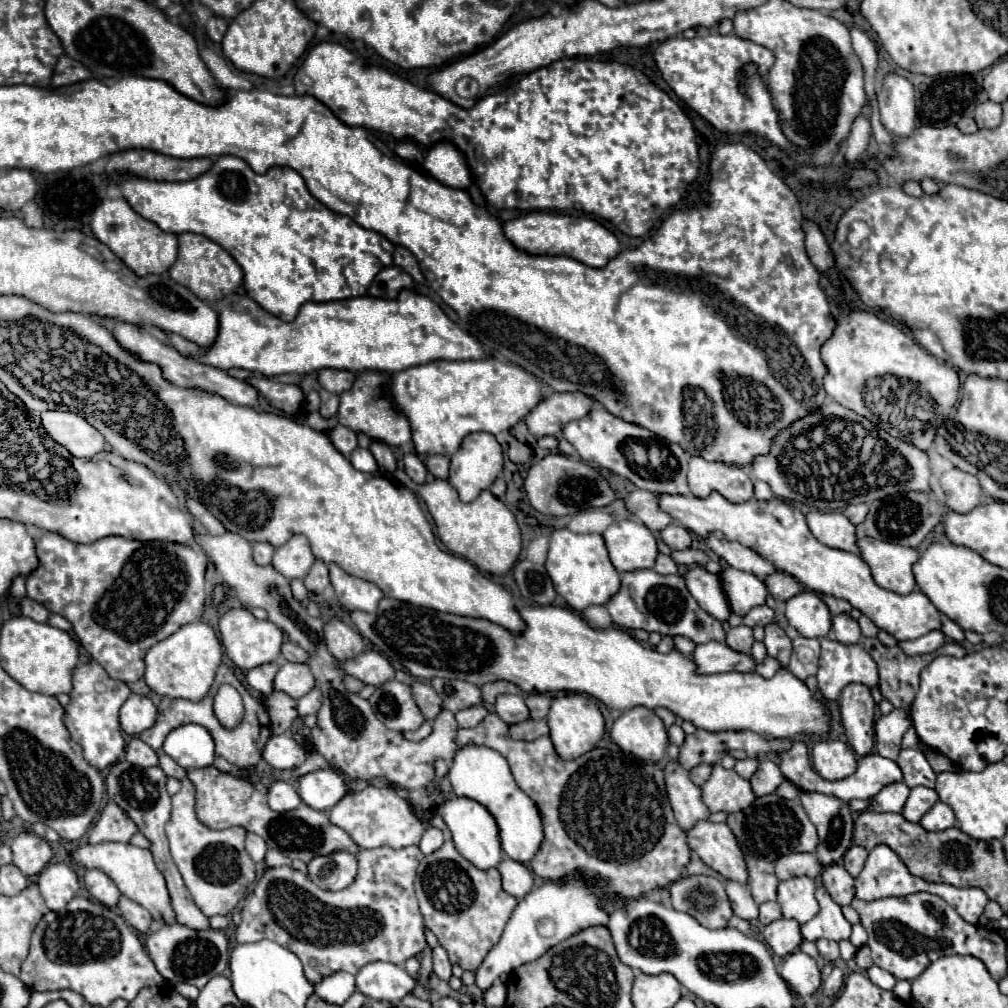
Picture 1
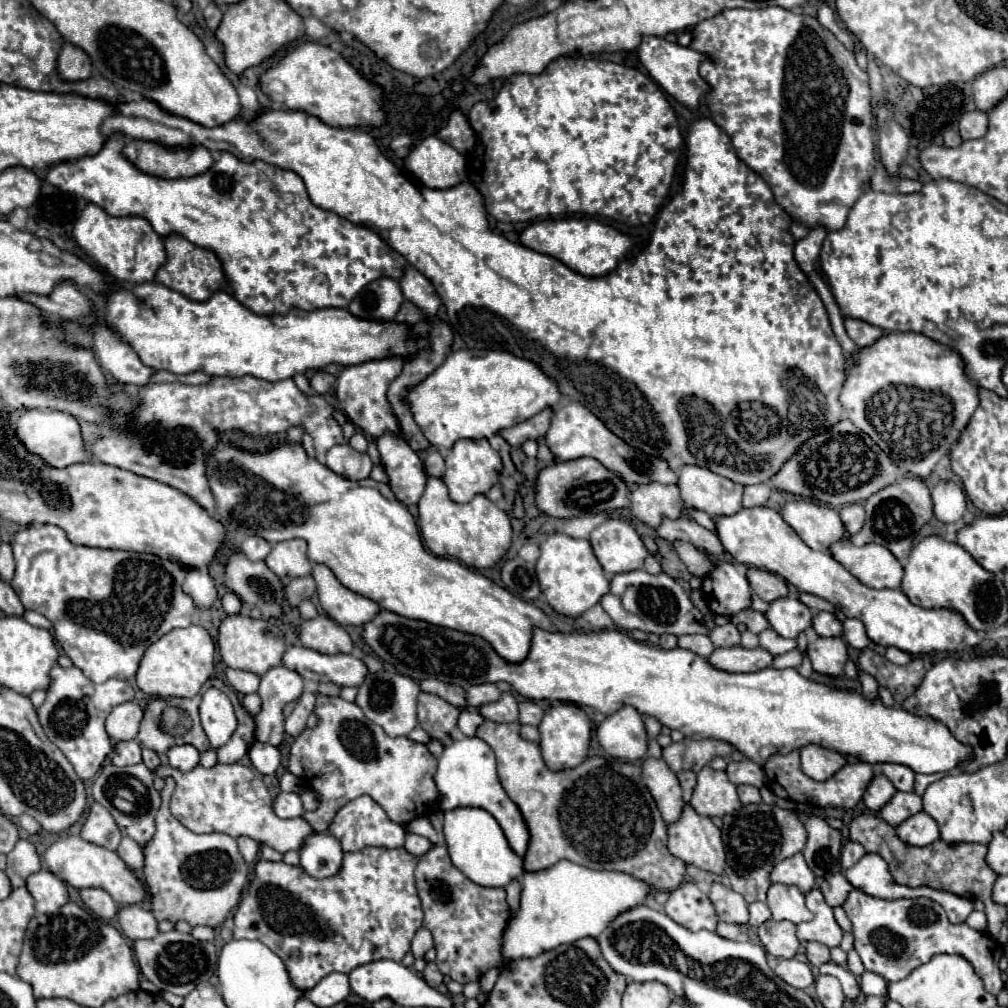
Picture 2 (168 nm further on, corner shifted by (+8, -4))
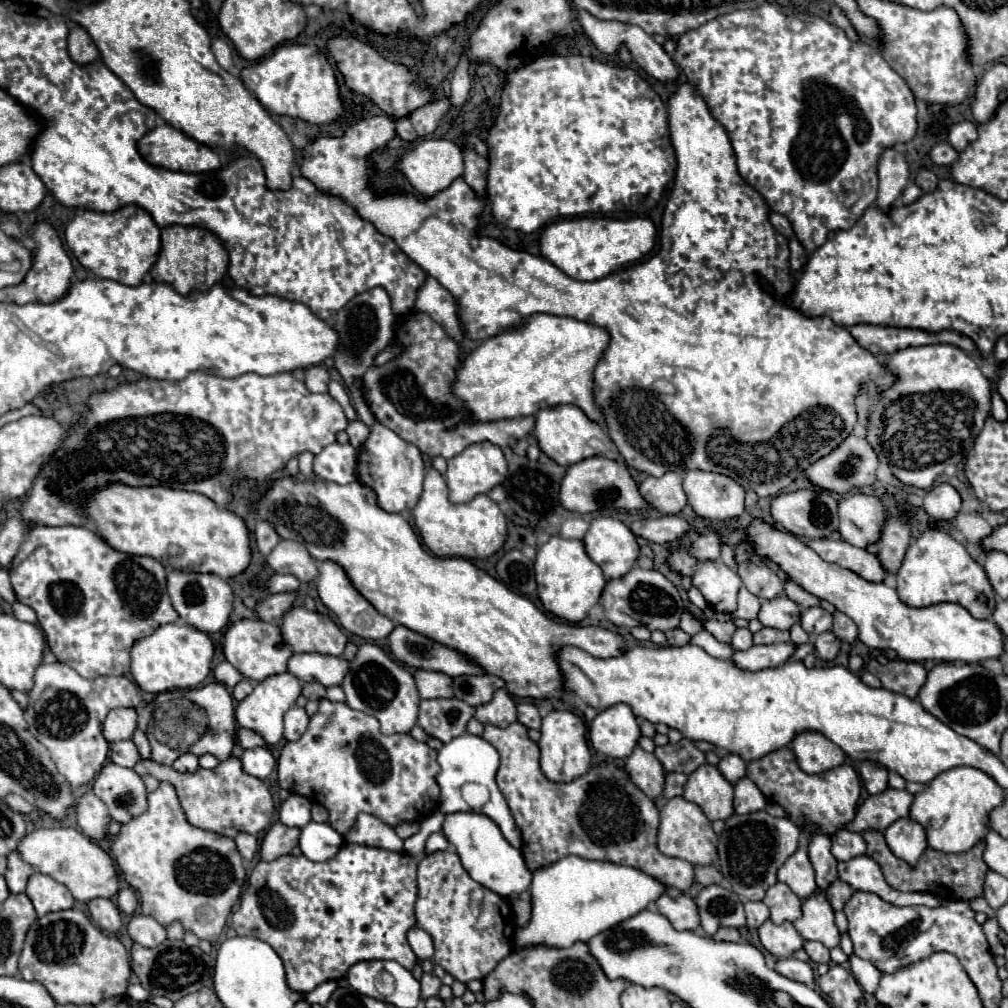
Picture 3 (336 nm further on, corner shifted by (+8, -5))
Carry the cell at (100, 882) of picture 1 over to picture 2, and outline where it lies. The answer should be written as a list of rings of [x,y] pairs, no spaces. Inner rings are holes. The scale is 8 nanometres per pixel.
[[[85,888],[85,890],[81,890],[81,900],[101,920],[111,920],[117,914],[117,910],[119,910],[117,902],[107,892],[101,892],[99,888]]]

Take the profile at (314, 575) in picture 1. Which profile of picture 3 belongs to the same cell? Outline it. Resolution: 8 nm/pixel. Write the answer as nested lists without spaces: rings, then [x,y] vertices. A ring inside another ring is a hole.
[[[299,591],[269,595],[267,599],[263,599],[263,601],[257,605],[259,619],[263,619],[263,621],[277,621],[277,619],[283,617],[297,601],[299,601]]]

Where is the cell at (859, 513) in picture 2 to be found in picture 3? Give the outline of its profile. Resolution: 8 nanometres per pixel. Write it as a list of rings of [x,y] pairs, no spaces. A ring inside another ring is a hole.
[[[847,493],[839,503],[839,533],[855,547],[867,547],[879,539],[885,509],[879,499],[863,493]]]

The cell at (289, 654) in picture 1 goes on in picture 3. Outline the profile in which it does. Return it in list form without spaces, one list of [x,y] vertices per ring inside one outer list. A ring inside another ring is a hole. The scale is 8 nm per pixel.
[[[295,653],[289,659],[289,673],[297,679],[315,679],[325,687],[341,685],[345,673],[349,673],[349,661],[343,657],[319,655],[319,653]]]

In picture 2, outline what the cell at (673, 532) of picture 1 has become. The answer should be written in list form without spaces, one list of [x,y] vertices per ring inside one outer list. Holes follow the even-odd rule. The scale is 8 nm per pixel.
[[[673,542],[679,558],[683,560],[683,564],[687,566],[687,570],[697,576],[697,578],[703,578],[707,576],[713,568],[715,568],[715,562],[699,548],[695,548],[693,544],[689,542]]]

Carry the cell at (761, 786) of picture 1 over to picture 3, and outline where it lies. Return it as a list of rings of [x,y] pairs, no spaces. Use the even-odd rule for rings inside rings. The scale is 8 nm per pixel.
[[[743,777],[741,781],[735,783],[735,813],[745,815],[745,813],[761,811],[765,809],[765,805],[767,801],[763,793],[757,789],[757,785],[749,777]]]

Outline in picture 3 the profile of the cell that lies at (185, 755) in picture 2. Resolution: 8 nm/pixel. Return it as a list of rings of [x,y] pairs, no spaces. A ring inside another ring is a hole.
[[[183,753],[175,759],[173,769],[179,771],[179,773],[193,773],[193,771],[199,769],[199,759],[193,753]]]

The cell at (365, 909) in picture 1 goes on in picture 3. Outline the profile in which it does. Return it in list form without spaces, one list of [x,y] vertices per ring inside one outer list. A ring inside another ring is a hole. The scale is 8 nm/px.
[[[343,845],[341,851],[323,863],[313,863],[307,857],[299,855],[283,855],[271,863],[267,861],[259,861],[249,877],[249,885],[241,895],[241,905],[239,909],[231,915],[231,927],[237,931],[237,935],[245,935],[245,937],[257,937],[265,943],[269,943],[277,955],[283,959],[285,965],[285,973],[287,973],[287,983],[293,991],[299,993],[309,993],[313,991],[317,985],[321,985],[323,981],[331,981],[331,979],[343,979],[347,975],[347,971],[359,963],[359,961],[371,961],[371,959],[393,959],[397,963],[401,963],[405,969],[413,969],[413,965],[417,963],[417,957],[413,953],[413,949],[407,943],[407,931],[415,925],[415,901],[417,901],[417,859],[413,855],[405,855],[405,853],[393,853],[387,849],[373,849],[367,845]]]

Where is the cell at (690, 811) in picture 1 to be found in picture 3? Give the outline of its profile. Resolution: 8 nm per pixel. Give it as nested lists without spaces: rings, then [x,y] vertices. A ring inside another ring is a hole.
[[[637,747],[625,761],[625,771],[629,773],[631,781],[651,799],[657,801],[665,789],[665,769],[653,757],[653,753],[643,751]]]

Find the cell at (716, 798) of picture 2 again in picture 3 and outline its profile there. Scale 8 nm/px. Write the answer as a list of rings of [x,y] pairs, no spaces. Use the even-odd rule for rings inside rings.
[[[709,763],[689,775],[683,797],[701,807],[707,819],[727,819],[733,815],[733,785]]]

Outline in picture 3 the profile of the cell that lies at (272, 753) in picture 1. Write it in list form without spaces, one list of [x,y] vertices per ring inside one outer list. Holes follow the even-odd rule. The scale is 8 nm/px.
[[[255,747],[255,749],[245,749],[243,757],[241,757],[243,769],[259,779],[265,779],[267,775],[271,775],[271,771],[277,767],[275,757],[271,755],[271,751],[267,747]]]

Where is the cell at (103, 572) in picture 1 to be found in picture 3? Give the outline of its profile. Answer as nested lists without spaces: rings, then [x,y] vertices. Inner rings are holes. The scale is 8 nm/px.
[[[31,527],[9,567],[9,577],[17,601],[29,605],[37,613],[49,649],[61,663],[73,667],[85,679],[95,679],[101,675],[127,675],[129,655],[135,641],[153,635],[161,625],[179,621],[167,595],[165,567],[151,557],[135,557],[111,549],[89,527]]]

